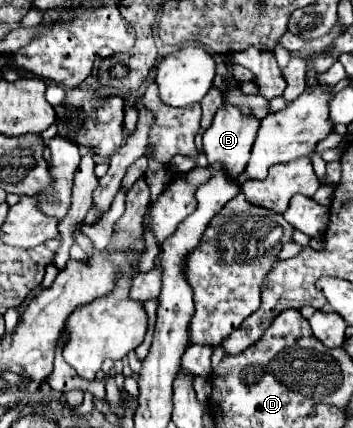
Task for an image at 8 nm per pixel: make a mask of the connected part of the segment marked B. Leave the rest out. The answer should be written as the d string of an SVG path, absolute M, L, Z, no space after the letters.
M223 97L223 107L215 113L213 125L203 135L203 149L207 153L209 163L219 161L227 169L229 177L237 177L245 169L245 165L249 161L249 153L251 153L253 141L257 137L257 131L259 131L259 119L253 113L243 113L239 107L231 105Z

